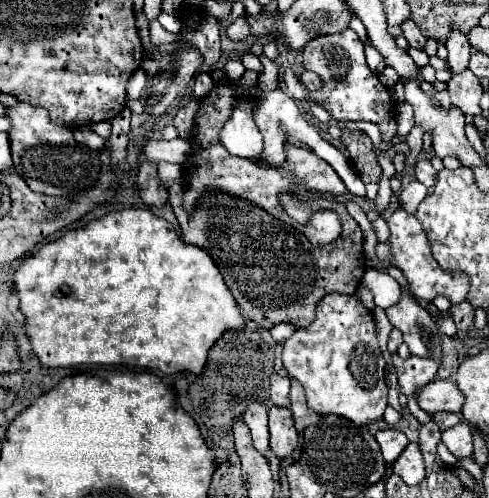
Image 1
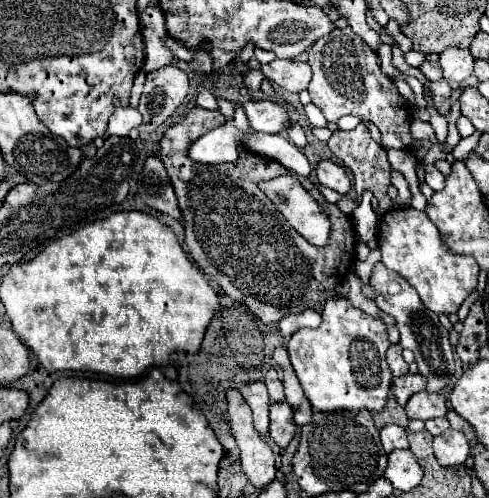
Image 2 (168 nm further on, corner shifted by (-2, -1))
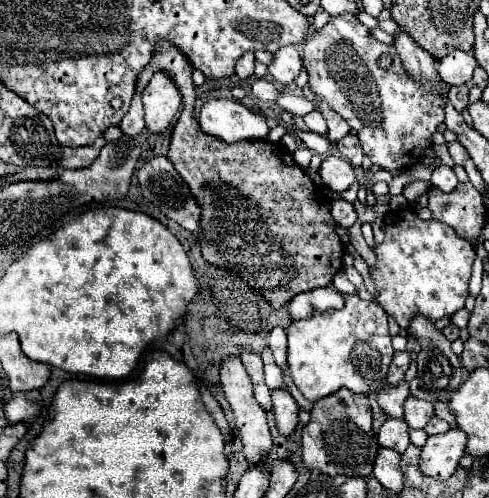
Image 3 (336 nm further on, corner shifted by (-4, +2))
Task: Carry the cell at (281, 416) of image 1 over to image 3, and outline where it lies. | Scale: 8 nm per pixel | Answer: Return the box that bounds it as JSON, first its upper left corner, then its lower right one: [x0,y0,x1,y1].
[272,390,298,436]

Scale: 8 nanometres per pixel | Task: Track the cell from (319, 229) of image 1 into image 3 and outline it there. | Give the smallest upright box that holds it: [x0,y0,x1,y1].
[320,156,356,192]

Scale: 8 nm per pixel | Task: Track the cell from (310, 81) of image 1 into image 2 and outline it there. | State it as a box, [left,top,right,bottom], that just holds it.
[260,59,310,93]

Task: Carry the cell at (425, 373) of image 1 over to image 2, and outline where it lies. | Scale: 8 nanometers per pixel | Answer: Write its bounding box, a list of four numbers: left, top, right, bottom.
[392,373,426,405]

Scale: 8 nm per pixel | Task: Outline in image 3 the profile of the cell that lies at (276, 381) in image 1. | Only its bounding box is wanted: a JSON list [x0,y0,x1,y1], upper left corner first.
[260,346,284,390]

